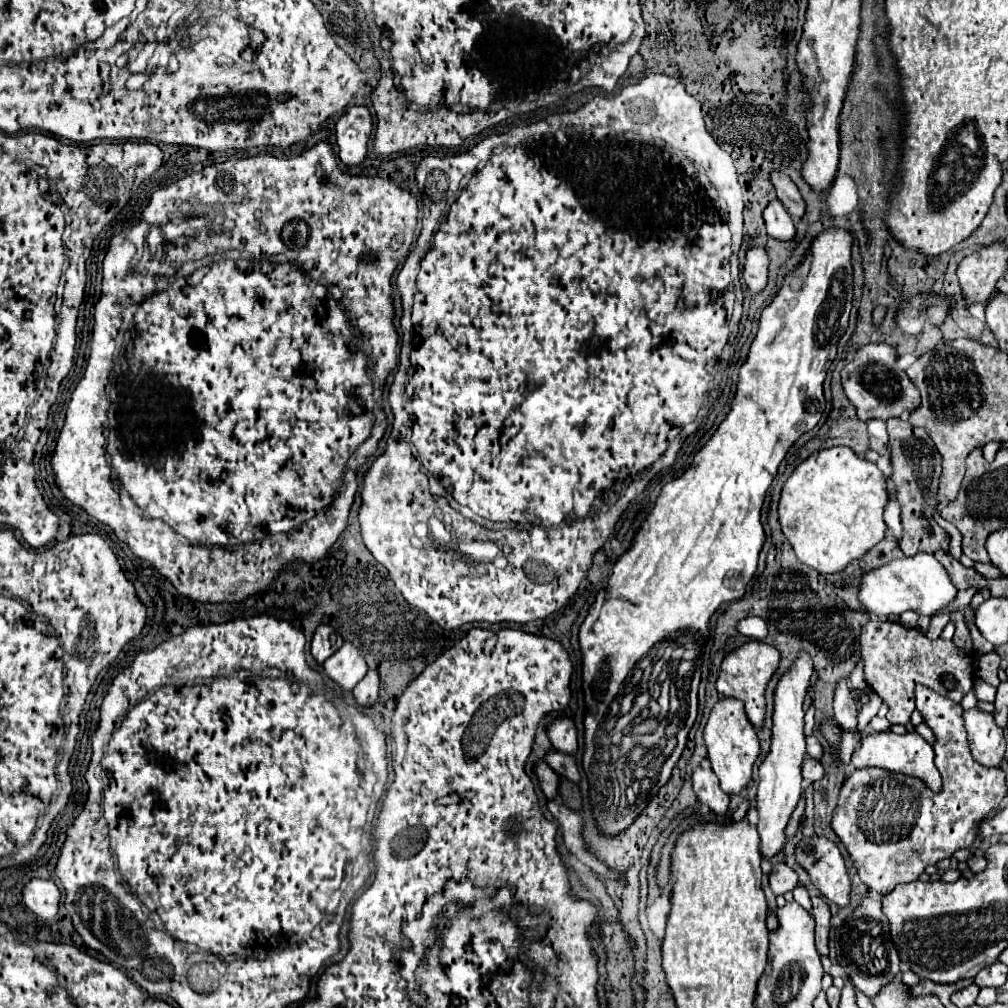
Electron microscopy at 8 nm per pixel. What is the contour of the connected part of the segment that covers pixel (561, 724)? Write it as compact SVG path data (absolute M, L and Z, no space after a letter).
M560 716L554 718L548 726L546 726L546 734L552 742L552 746L564 754L574 754L578 744L576 744L576 728L570 716Z

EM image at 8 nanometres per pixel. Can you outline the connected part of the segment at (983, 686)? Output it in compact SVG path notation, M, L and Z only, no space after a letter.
M980 678L976 680L974 685L978 700L994 703L996 697L996 688L990 686Z

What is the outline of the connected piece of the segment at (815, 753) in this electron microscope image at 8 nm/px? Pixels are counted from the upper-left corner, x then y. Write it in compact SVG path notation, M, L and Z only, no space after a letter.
M814 734L806 738L806 744L808 744L808 756L810 756L810 758L820 760L820 758L822 758L822 754L824 754L824 750L822 750L822 744L816 740L816 736L814 736Z

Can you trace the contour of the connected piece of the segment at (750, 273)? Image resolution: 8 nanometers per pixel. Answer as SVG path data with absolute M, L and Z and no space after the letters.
M760 246L748 248L746 258L744 258L742 276L744 276L744 282L752 294L760 292L766 286L766 282L768 282L768 256L766 256L764 248L760 248Z

